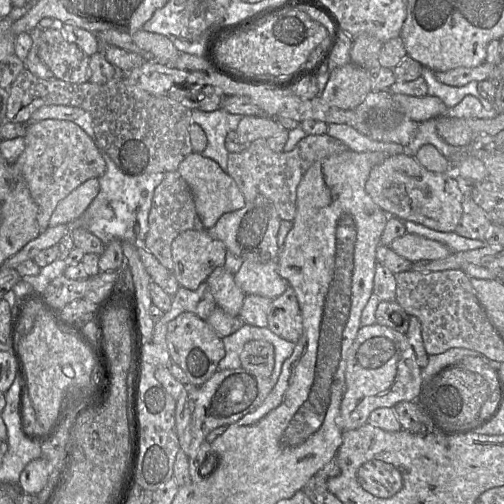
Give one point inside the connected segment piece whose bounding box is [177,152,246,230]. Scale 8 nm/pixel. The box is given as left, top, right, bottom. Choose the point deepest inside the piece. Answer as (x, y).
(215, 193)

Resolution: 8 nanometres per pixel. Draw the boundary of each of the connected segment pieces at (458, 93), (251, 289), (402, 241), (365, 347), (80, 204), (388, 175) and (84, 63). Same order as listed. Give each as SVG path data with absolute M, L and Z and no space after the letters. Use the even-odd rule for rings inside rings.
M423 67L421 76L427 83L427 95L439 97L448 108L456 106L467 95L483 98L478 91L477 81L471 81L464 86L450 86L439 81L436 72L428 67Z
M278 258L267 263L243 261L234 280L245 295L260 295L270 299L283 294L288 286L278 272Z
M408 232L395 239L389 247L413 263L421 260L443 259L452 253L447 246L436 240Z
M377 323L361 326L347 355L345 382L338 416L342 431L360 428L377 408L416 401L422 383L421 368L406 334Z
M90 178L82 183L58 203L49 220L49 227L67 224L79 218L99 191L98 178Z
M404 152L391 155L374 166L365 191L386 213L441 232L454 231L463 214L464 193L459 187L455 169L451 168L450 172L431 171L418 161L416 155Z
M61 26L42 31L38 56L55 78L74 84L89 82L90 56L77 44L68 41Z

